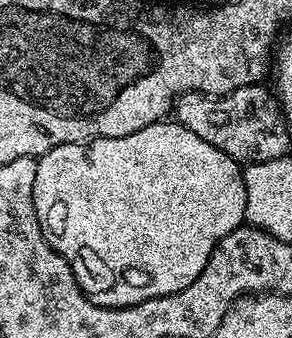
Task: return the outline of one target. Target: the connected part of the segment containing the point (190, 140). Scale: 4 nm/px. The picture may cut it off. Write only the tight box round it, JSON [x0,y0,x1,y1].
[34,120,246,306]

